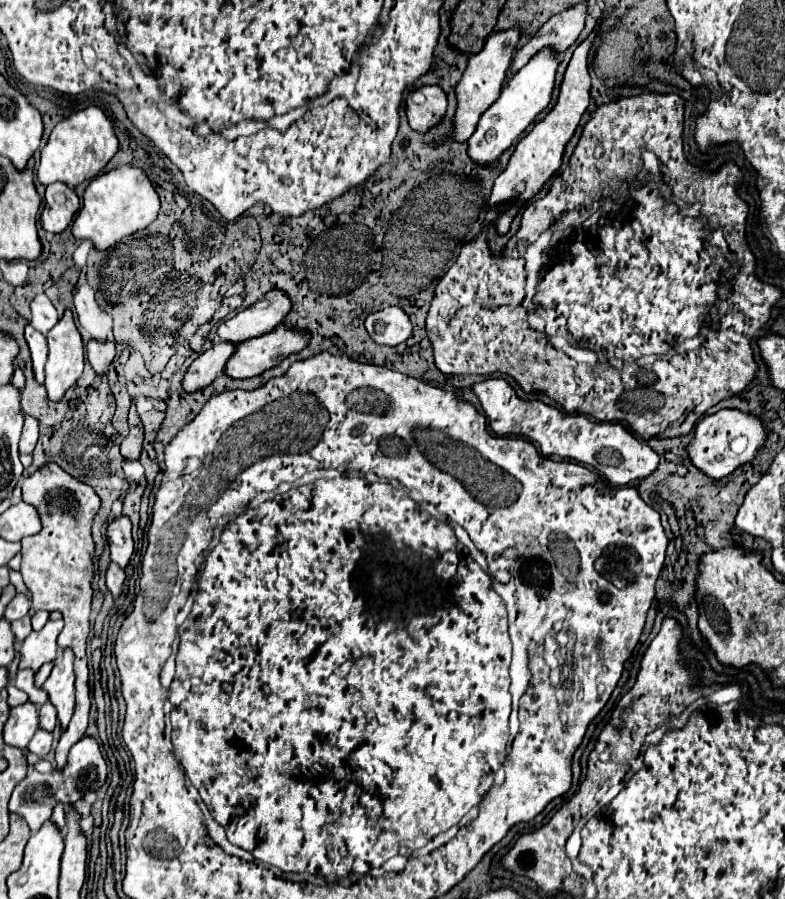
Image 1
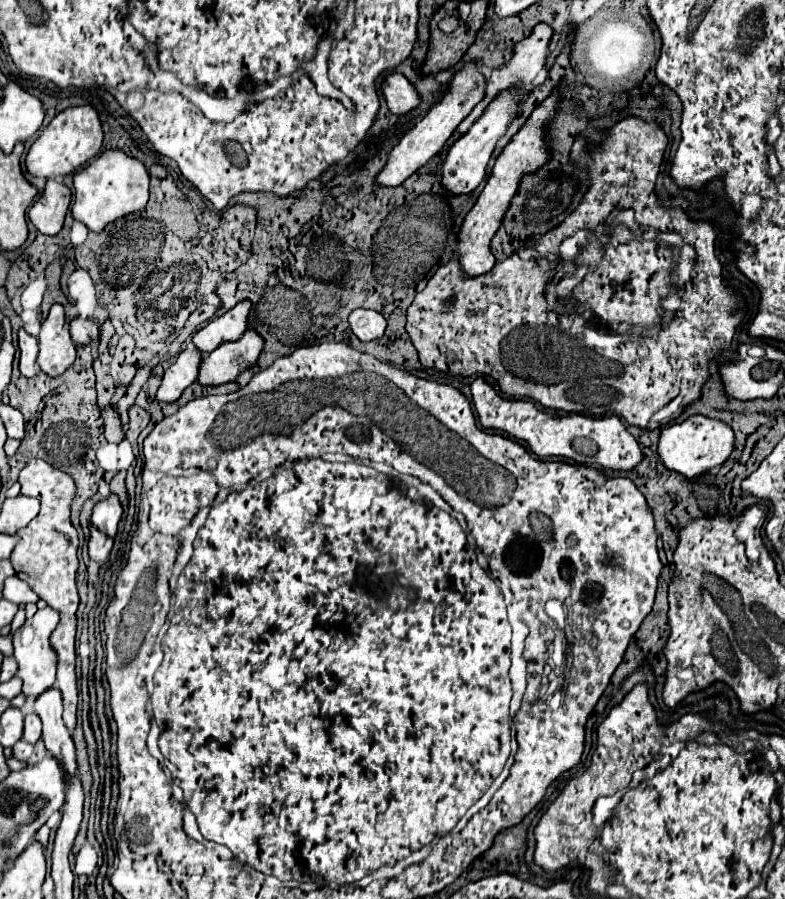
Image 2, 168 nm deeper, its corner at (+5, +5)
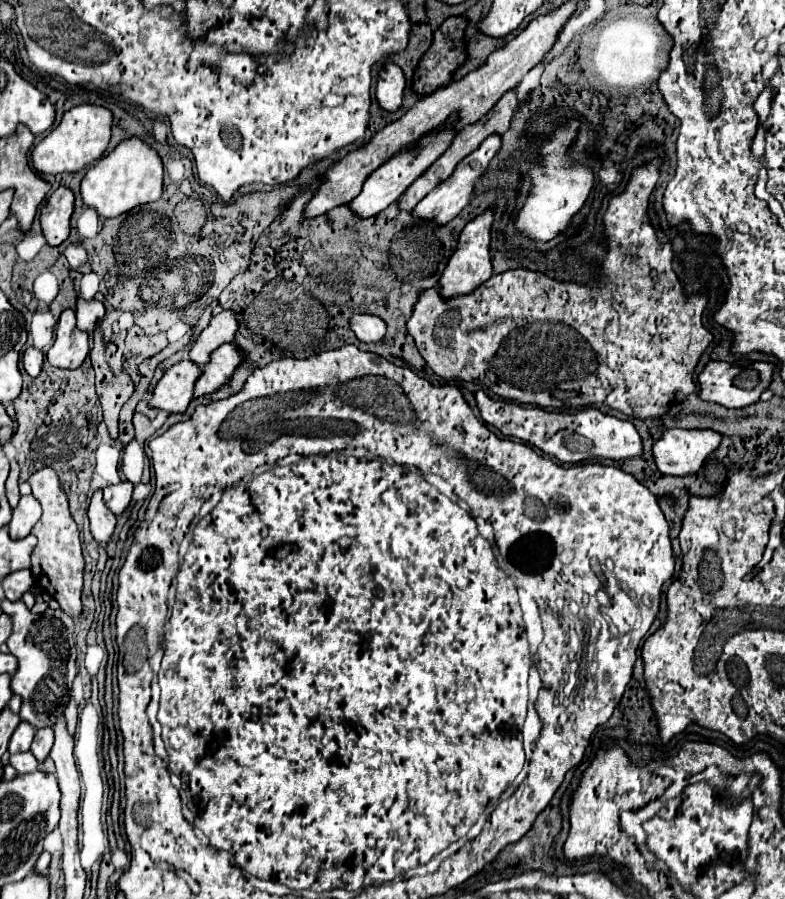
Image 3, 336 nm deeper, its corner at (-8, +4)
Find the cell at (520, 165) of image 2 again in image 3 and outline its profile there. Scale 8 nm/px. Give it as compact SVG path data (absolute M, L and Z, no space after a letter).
M488 207L482 215L474 217L472 221L466 223L466 227L460 233L460 241L456 251L452 253L442 277L440 277L440 287L442 287L442 295L444 297L456 297L456 295L464 295L464 293L472 293L472 289L476 289L478 285L482 285L484 281L488 281L494 275L492 269L492 257L490 257L490 229L492 229L492 221L494 221L494 207Z

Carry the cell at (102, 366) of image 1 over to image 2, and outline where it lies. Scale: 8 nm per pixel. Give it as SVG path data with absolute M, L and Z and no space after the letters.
M77 316L69 322L69 334L75 344L89 344L99 338L99 326L93 320L83 320Z

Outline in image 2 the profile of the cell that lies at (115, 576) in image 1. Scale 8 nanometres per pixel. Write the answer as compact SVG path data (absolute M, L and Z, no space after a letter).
M89 522L89 558L93 558L99 564L105 564L109 558L109 552L113 548L113 540L109 536L103 536L103 532L99 532L93 522Z

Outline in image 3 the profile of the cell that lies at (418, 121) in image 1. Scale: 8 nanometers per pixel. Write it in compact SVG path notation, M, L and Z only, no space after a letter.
M388 61L380 75L376 85L376 99L382 109L386 111L398 111L404 101L404 89L406 89L406 77L398 65Z

